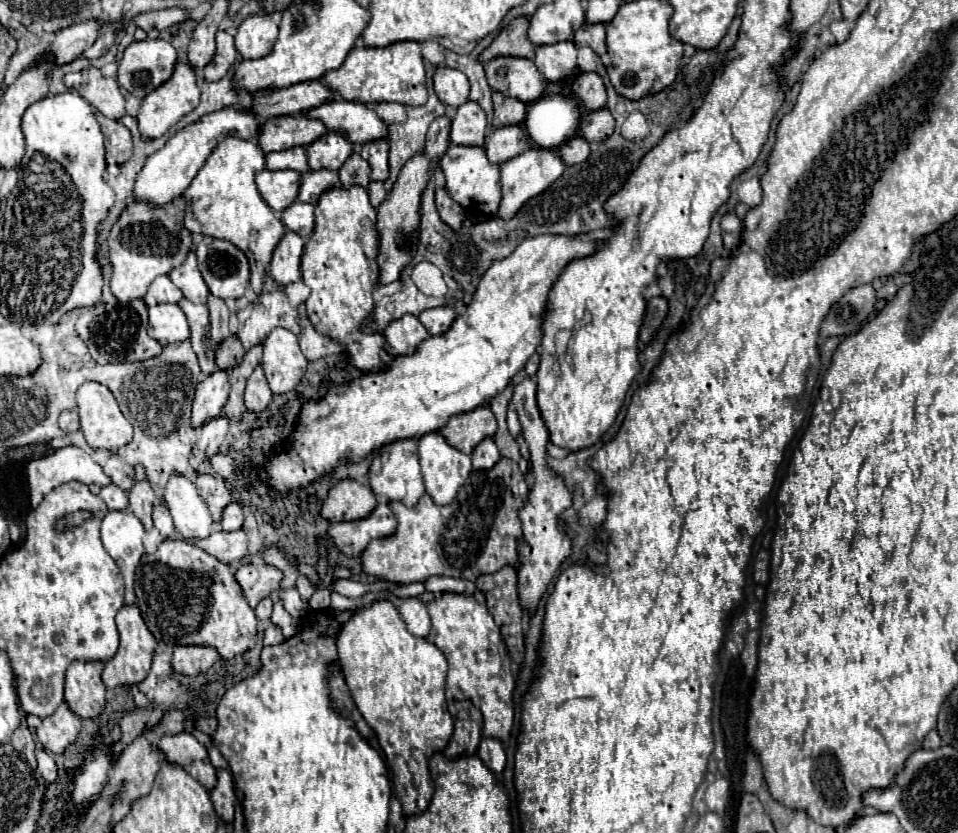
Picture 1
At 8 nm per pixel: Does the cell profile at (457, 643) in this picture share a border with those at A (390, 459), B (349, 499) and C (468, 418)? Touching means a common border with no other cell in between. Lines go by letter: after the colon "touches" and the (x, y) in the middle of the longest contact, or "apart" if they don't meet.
A: apart
B: apart
C: apart

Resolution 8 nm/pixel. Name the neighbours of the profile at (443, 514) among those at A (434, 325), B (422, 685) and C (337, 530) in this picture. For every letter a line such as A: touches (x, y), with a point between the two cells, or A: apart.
A: apart
B: apart
C: touches (385, 537)

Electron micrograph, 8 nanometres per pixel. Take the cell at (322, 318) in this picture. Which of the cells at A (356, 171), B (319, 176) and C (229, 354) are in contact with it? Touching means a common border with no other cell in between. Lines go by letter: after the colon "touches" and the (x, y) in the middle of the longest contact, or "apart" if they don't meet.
A: touches (353, 185)
B: touches (324, 191)
C: apart

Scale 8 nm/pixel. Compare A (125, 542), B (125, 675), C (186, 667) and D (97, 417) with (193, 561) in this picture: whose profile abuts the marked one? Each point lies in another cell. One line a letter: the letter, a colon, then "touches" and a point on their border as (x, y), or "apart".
A: touches (134, 578)
B: touches (144, 622)
C: touches (201, 646)
D: apart

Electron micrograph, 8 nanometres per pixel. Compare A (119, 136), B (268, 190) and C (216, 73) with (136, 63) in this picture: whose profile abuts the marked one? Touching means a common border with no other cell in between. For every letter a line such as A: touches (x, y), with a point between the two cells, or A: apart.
A: apart
B: apart
C: apart

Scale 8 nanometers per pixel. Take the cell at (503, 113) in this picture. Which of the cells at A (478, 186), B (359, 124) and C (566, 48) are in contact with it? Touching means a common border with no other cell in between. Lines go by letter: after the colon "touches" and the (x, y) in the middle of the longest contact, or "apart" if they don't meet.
A: apart
B: apart
C: apart

